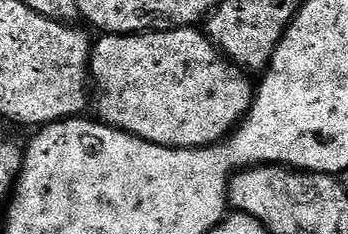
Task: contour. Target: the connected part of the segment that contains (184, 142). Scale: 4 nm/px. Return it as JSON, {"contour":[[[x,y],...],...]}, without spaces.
{"contour":[[[183,27],[180,29],[163,29],[161,31],[151,31],[149,33],[128,33],[125,35],[102,35],[99,36],[99,41],[95,40],[93,42],[92,48],[90,50],[90,59],[88,62],[88,77],[92,82],[92,105],[98,108],[98,113],[96,113],[97,120],[101,121],[104,125],[111,125],[114,129],[120,129],[124,133],[130,133],[133,137],[139,137],[145,141],[152,142],[153,145],[163,145],[169,149],[204,149],[208,145],[217,145],[219,141],[230,136],[232,130],[237,126],[238,122],[245,117],[246,112],[250,109],[250,105],[254,101],[254,95],[256,92],[255,82],[249,81],[247,74],[243,70],[239,69],[237,65],[233,64],[229,57],[222,56],[222,53],[214,46],[214,42],[210,40],[209,36],[201,28],[198,27]]]}

